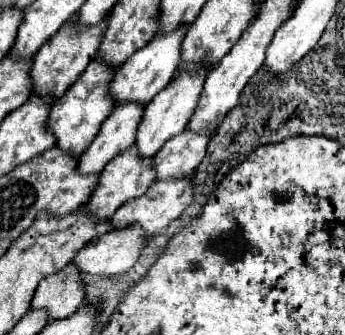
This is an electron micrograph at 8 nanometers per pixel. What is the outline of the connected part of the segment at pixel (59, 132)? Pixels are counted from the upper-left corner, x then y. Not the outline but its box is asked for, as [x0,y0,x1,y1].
[48,61,114,155]

